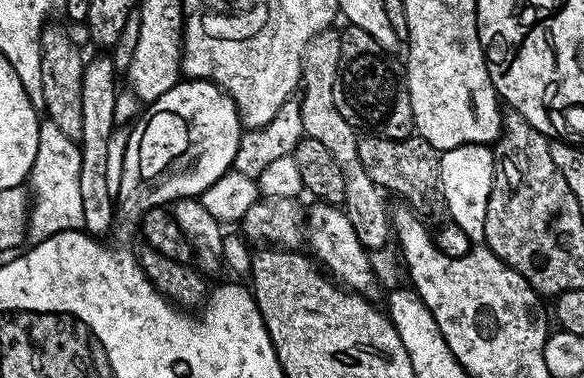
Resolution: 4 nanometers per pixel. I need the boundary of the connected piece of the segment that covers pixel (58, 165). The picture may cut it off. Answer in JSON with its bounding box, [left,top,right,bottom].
[28,122,84,242]

